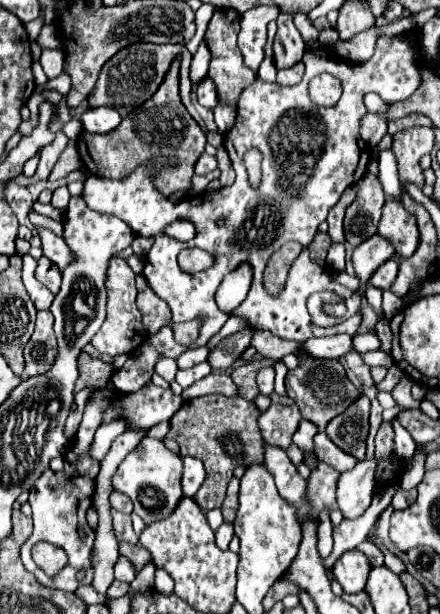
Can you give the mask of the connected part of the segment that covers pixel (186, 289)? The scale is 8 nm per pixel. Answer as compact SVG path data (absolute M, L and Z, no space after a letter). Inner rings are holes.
M380 35L376 41L374 55L364 63L350 63L336 55L314 55L310 51L304 53L304 79L294 87L280 87L278 83L264 83L256 80L246 91L242 91L238 99L238 115L234 127L224 133L224 147L234 159L236 181L230 187L222 187L220 191L210 191L202 195L192 195L198 199L182 199L174 203L156 191L152 177L163 167L176 165L173 158L159 157L148 161L145 165L126 175L124 179L100 179L88 175L84 183L84 201L90 209L106 215L114 215L122 219L136 235L152 237L154 245L144 259L142 277L148 287L170 305L172 323L182 321L200 321L198 339L190 347L202 347L214 337L222 325L228 321L228 315L216 307L214 293L222 283L224 275L236 269L242 263L252 265L254 279L246 301L234 309L234 315L240 315L250 321L252 329L268 329L280 339L308 341L310 337L326 337L326 335L348 334L354 336L362 323L362 313L355 319L348 319L331 327L316 327L310 321L306 311L308 295L320 291L330 291L349 298L354 291L336 283L332 275L326 275L326 267L318 265L308 255L310 239L314 239L318 225L326 221L330 207L336 205L346 187L358 183L370 161L370 149L360 139L360 119L366 115L364 95L375 92L386 103L408 99L422 83L422 75L418 71L418 47L414 45L410 35ZM318 73L338 73L342 81L344 93L334 107L318 107L312 103L308 95L308 83ZM250 149L258 149L262 153L262 185L252 189L248 185L248 173L244 167L244 155ZM224 217L226 223L222 227L216 225L216 219ZM188 219L196 227L196 237L188 243L180 243L172 237L166 237L162 229L176 221ZM286 241L298 241L304 251L292 263L288 271L288 279L284 283L282 295L268 295L262 283L262 273L266 263L274 251L278 251ZM186 247L202 247L204 251L216 257L214 267L188 275L178 267L178 253Z

